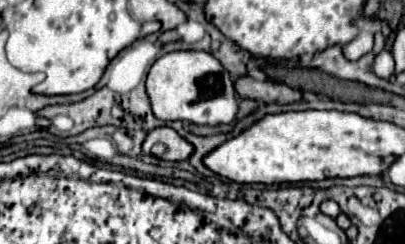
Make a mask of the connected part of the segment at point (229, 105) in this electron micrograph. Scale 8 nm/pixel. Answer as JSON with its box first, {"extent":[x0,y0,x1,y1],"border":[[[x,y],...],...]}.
{"extent":[147,50,239,124],"border":[[[181,50],[161,56],[147,74],[147,96],[153,114],[159,120],[189,120],[193,124],[229,124],[239,110],[239,98],[233,88],[233,76],[209,52]]]}

